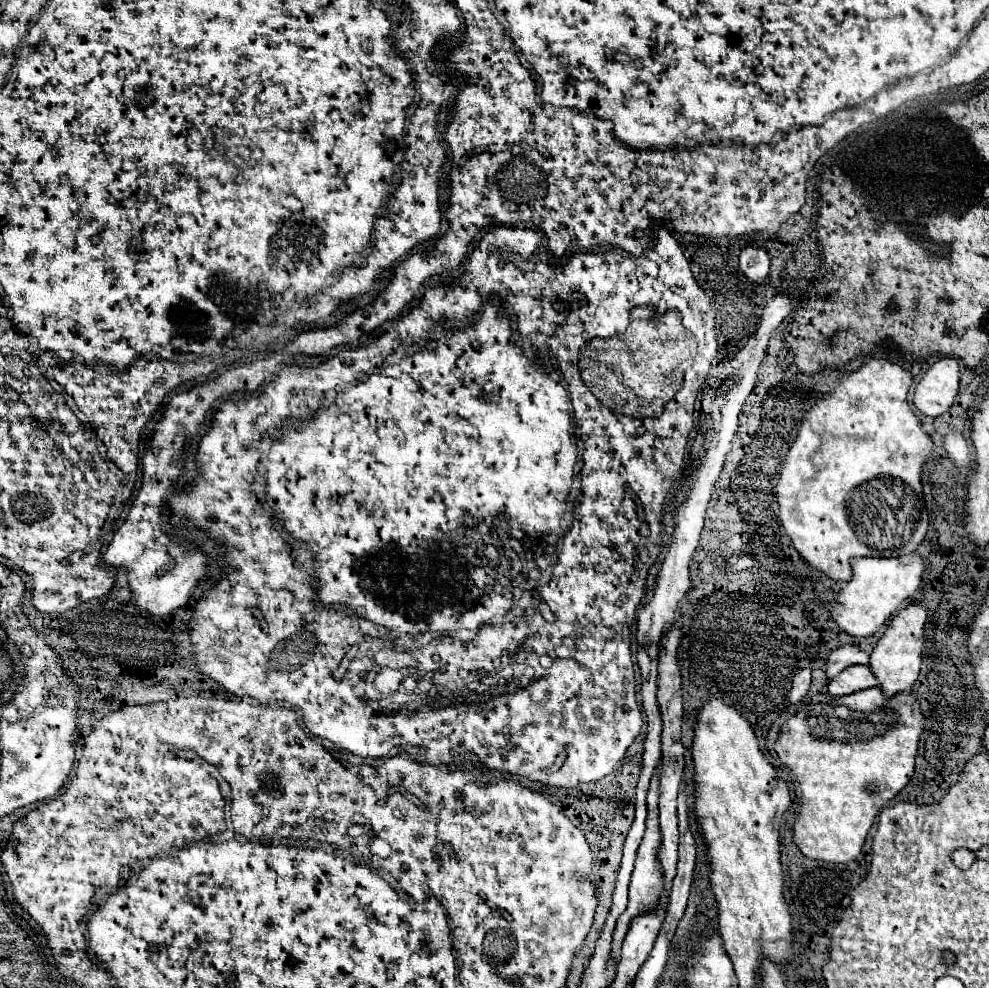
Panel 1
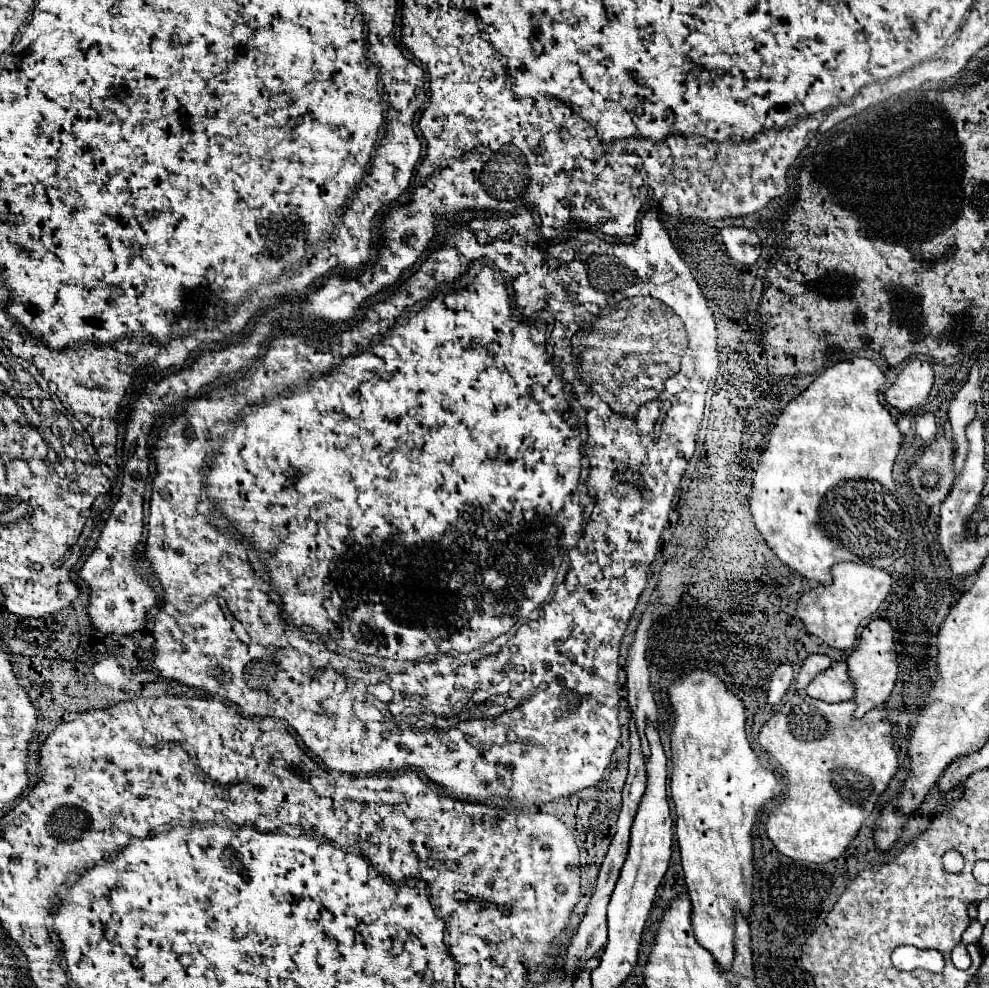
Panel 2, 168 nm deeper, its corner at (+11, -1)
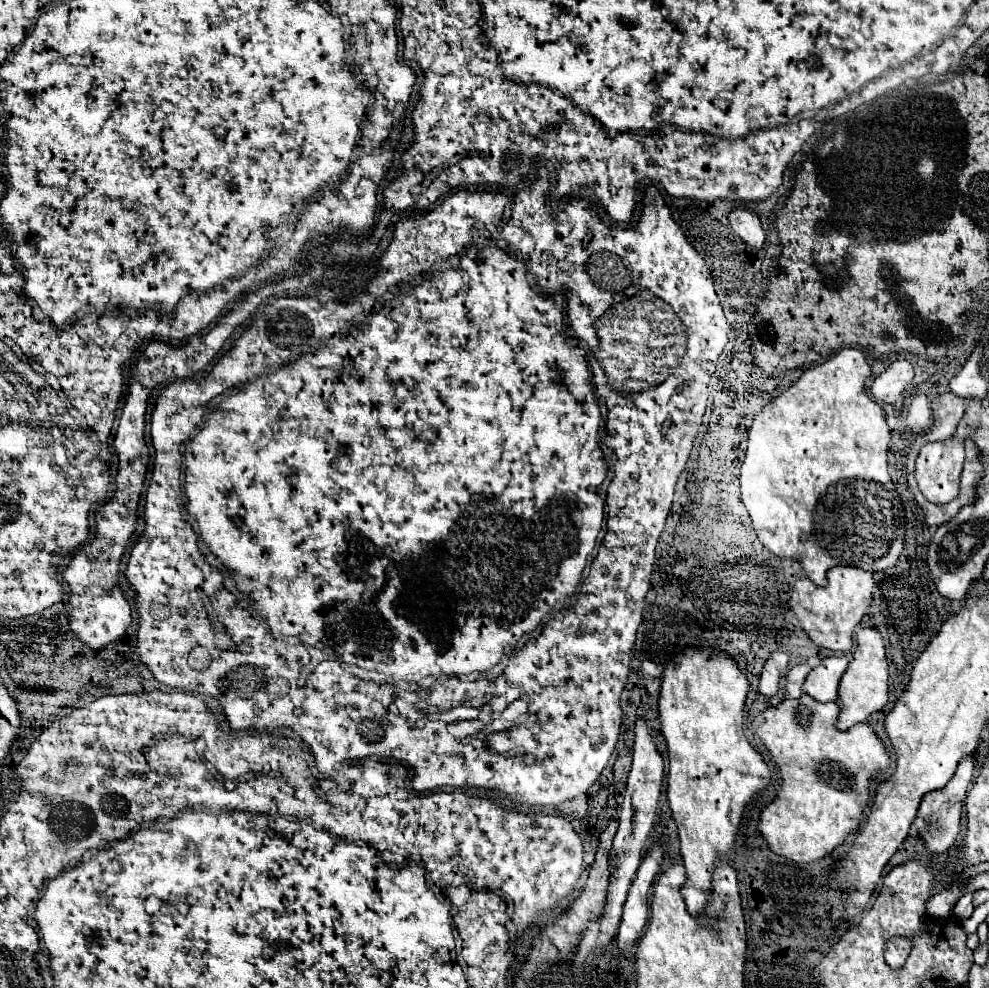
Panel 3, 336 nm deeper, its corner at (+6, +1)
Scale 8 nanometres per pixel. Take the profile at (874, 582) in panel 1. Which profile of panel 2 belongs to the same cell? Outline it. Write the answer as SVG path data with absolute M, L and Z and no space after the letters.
M840 562L832 566L832 584L830 586L816 586L800 596L796 616L804 622L806 630L818 636L832 648L848 650L858 640L858 626L876 612L882 600L888 596L892 588L892 576L886 570L876 570L864 564Z

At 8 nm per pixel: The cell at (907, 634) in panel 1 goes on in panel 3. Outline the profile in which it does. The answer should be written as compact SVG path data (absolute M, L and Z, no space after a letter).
M857 628L855 632L855 652L853 660L847 666L847 672L841 678L839 686L839 704L843 706L837 728L847 730L859 722L865 722L873 712L879 712L889 700L889 662L885 652L885 640L877 628Z

